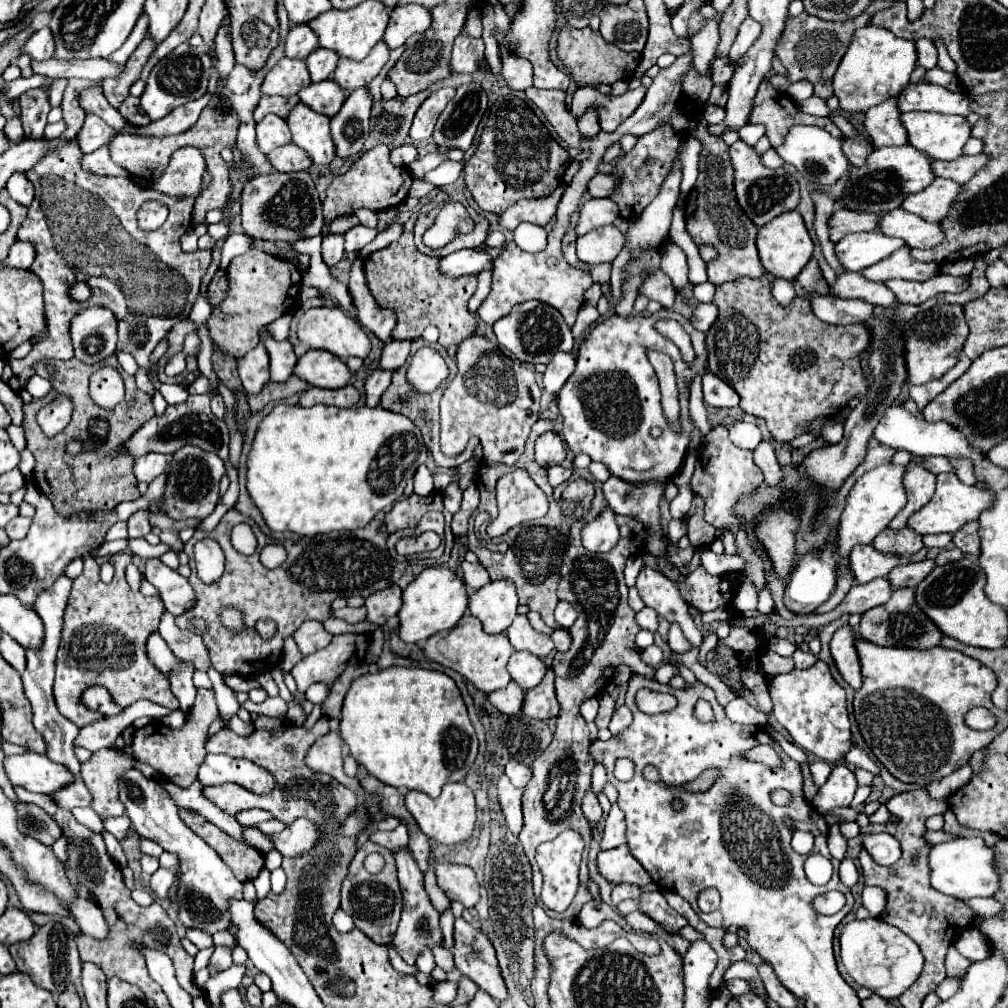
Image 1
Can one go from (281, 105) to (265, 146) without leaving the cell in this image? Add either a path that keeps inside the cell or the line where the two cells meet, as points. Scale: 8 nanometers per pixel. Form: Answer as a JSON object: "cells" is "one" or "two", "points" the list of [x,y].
{"cells":"two","points":[[257,123],[261,122],[267,115],[270,114],[277,114],[280,118],[286,119]]}

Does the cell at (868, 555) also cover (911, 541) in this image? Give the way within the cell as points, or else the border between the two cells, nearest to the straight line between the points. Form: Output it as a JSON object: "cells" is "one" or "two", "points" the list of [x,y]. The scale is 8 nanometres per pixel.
{"cells":"two","points":[[872,543],[872,546],[874,546],[876,550],[881,550],[882,552],[887,552],[888,554],[895,554],[901,556],[903,559]]}

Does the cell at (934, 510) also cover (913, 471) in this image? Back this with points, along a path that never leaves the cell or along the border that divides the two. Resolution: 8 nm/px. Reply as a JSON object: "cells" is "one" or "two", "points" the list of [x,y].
{"cells":"two","points":[[907,527],[909,519],[912,517],[912,514],[918,513],[918,510],[921,510],[932,499],[932,496],[934,495],[936,489],[936,475]]}

